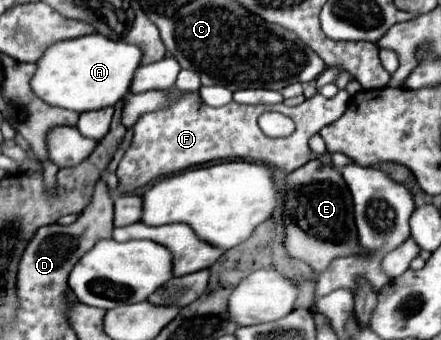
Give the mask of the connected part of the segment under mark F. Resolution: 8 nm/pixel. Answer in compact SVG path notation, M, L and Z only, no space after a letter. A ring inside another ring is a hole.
M339 90L335 98L325 98L323 94L315 94L307 98L303 104L289 108L285 104L277 106L243 106L229 102L227 106L213 108L207 106L201 96L179 96L171 106L157 110L157 112L147 112L139 116L139 120L133 126L133 140L127 152L123 154L119 168L117 168L117 178L119 178L119 192L135 192L129 188L143 188L161 176L177 174L181 170L201 166L211 160L223 160L223 158L241 158L247 162L263 162L269 164L277 170L293 172L301 168L305 162L313 158L313 152L309 150L309 138L317 134L323 126L335 122L339 116L343 116L347 108L347 100L351 96L347 90ZM265 110L275 110L281 112L295 122L295 132L287 138L269 138L261 132L257 126L257 118Z

